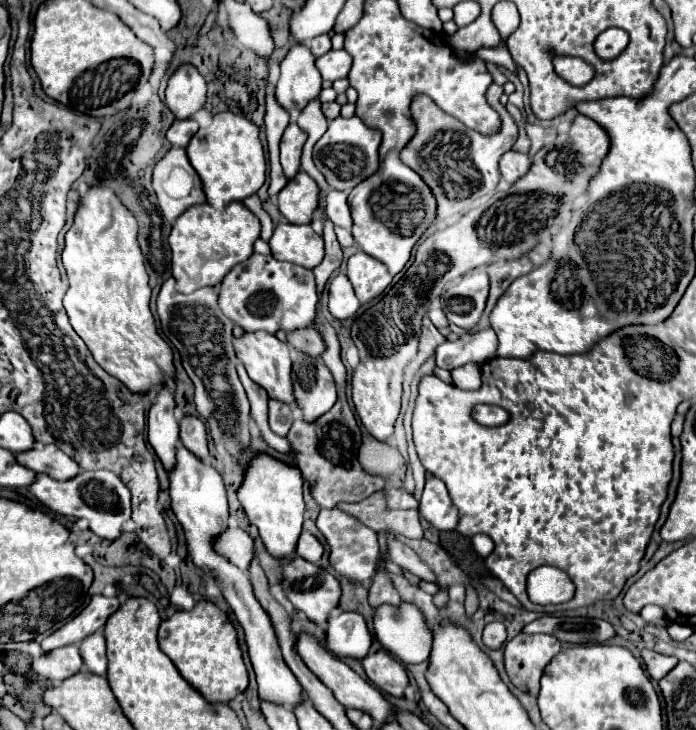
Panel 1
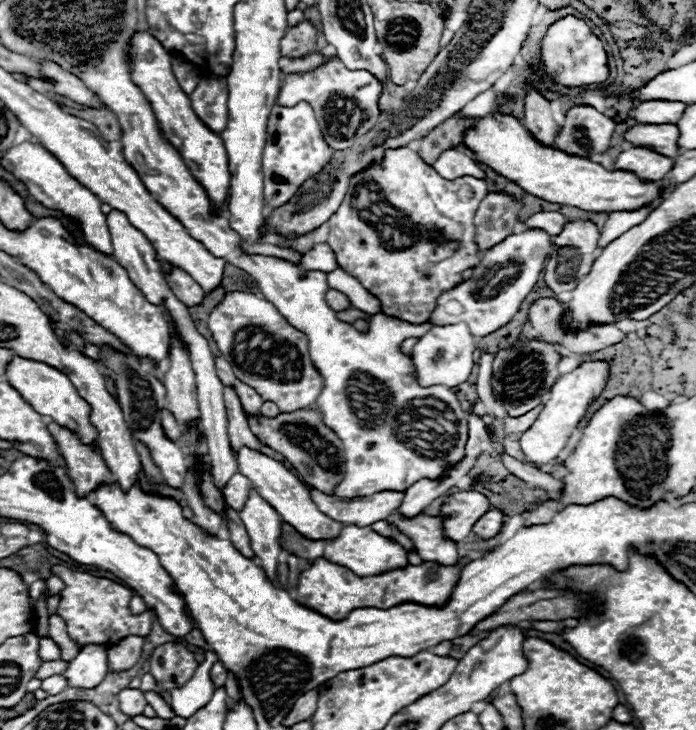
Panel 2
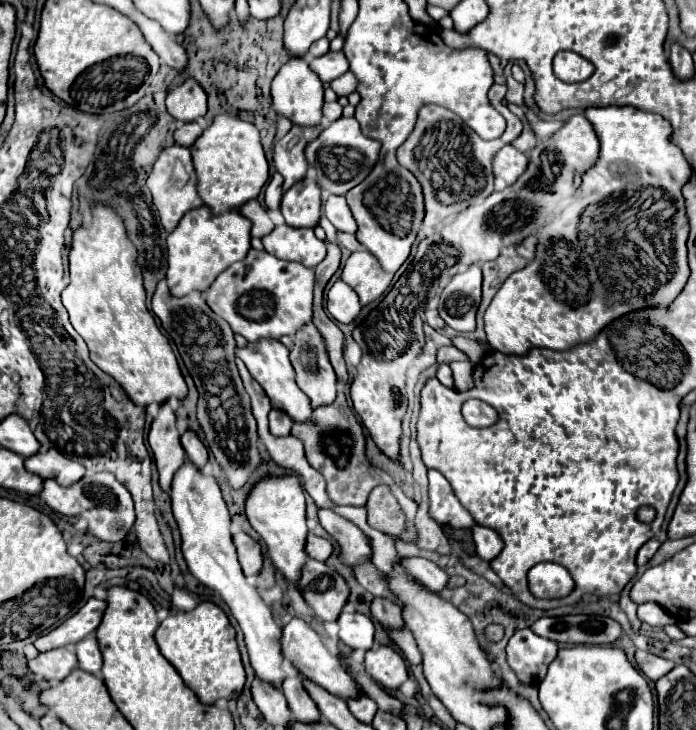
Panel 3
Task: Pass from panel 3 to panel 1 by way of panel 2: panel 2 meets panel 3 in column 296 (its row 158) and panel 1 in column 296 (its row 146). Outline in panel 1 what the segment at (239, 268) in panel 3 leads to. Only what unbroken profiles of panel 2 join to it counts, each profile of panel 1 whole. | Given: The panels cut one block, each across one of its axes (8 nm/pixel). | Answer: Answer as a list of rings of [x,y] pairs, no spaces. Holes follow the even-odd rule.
[[[252,254],[246,262],[236,264],[220,282],[218,306],[226,318],[242,326],[244,332],[292,332],[312,324],[316,316],[316,282],[312,270],[292,262],[280,262],[272,256]]]

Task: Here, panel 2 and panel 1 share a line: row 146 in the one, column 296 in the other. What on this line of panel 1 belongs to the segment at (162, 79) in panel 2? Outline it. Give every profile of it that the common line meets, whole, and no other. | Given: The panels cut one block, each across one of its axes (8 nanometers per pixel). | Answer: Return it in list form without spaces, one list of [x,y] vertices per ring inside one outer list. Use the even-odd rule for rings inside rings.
[[[298,172],[278,194],[280,214],[290,224],[310,224],[318,208],[318,192],[318,184],[306,172]]]

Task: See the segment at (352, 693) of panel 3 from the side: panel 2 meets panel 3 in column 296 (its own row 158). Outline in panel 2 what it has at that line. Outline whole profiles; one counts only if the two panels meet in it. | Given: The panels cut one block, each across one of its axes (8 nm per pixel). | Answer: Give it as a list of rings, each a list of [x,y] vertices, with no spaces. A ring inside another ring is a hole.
[[[632,146],[624,150],[616,160],[616,168],[638,172],[638,176],[642,176],[644,180],[662,180],[664,176],[668,176],[672,166],[674,162],[668,156],[658,154],[648,146]]]

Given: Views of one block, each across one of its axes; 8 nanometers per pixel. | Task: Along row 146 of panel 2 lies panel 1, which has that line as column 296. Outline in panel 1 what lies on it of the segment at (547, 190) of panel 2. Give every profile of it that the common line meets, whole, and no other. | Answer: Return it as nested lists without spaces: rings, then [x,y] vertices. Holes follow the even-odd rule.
[[[268,454],[256,456],[246,472],[246,478],[238,490],[238,500],[244,506],[248,520],[258,528],[258,534],[266,550],[278,560],[290,560],[296,554],[296,542],[304,522],[304,498],[302,498],[302,474],[296,466],[288,466]]]

